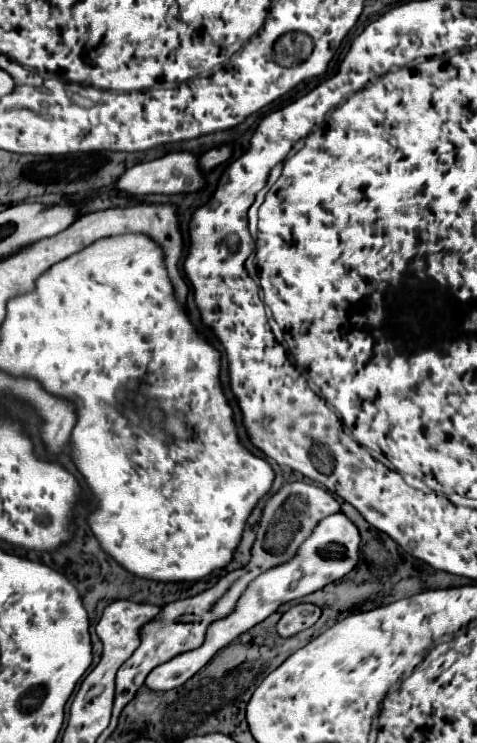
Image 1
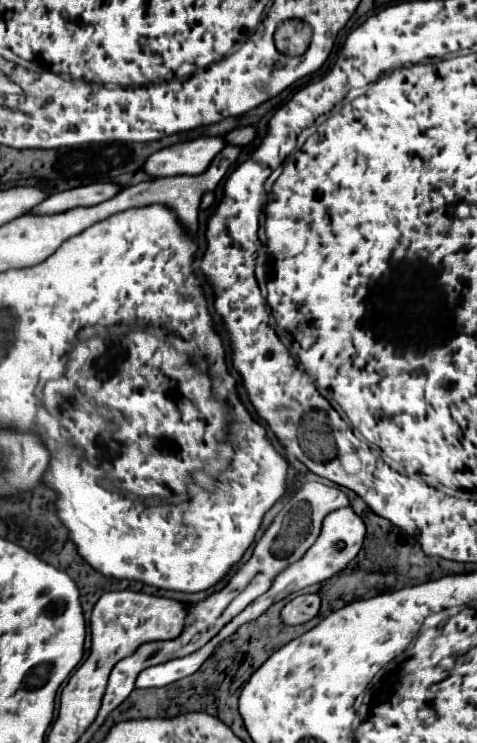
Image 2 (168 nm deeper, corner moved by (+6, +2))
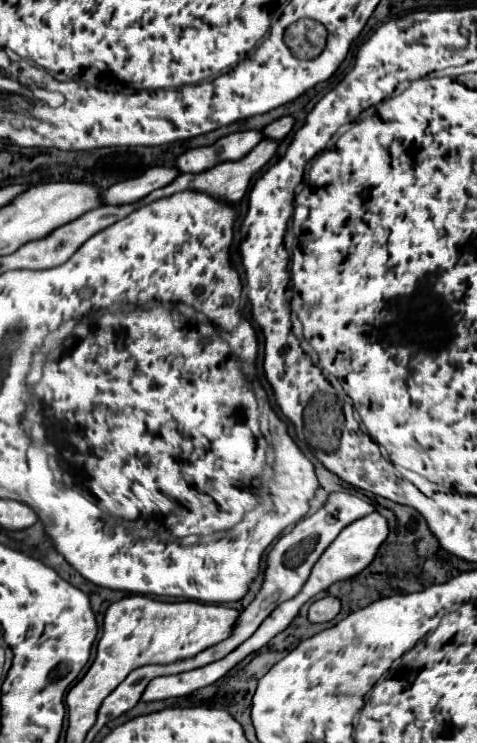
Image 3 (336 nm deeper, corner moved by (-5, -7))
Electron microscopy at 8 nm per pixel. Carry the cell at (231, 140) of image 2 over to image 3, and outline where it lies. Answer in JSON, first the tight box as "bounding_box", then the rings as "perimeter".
{"bounding_box":[263,116,295,140],"perimeter":[[[283,116],[283,118],[275,120],[275,122],[271,122],[271,124],[263,130],[263,134],[265,134],[267,138],[283,140],[283,138],[291,132],[293,126],[295,126],[295,118],[293,118],[293,116]]]}

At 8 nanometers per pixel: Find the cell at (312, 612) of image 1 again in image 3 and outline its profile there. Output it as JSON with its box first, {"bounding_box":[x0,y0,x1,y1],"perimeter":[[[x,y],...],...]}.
{"bounding_box":[309,596,341,622],"perimeter":[[[325,596],[323,600],[315,600],[309,608],[309,620],[311,622],[329,622],[333,620],[341,610],[341,600],[335,596]]]}

